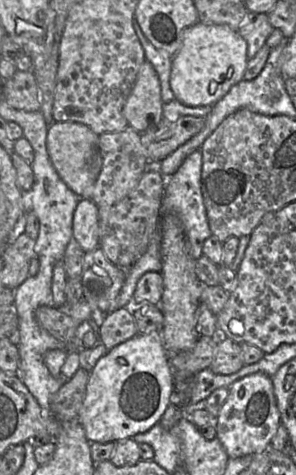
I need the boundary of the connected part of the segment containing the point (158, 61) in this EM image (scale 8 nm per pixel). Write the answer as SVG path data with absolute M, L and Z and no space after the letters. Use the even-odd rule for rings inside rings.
M133 16L132 21L134 30L141 42L146 59L154 66L161 85L161 99L163 103L168 103L175 99L170 86L170 75L172 68L172 56L165 50L155 47L144 35L137 18Z

